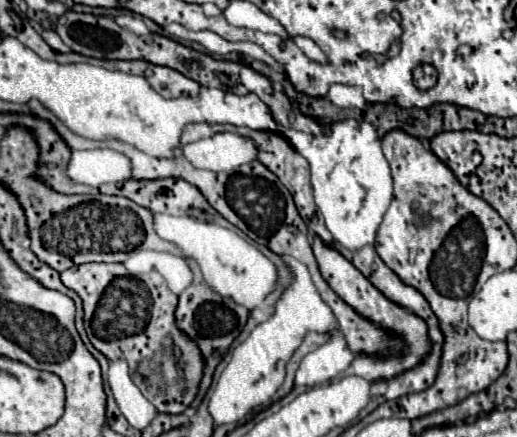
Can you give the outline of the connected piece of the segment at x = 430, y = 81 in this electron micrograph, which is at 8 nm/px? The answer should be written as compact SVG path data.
M418 65L414 71L412 71L412 77L414 77L414 85L418 89L430 89L436 85L436 69L432 65Z

